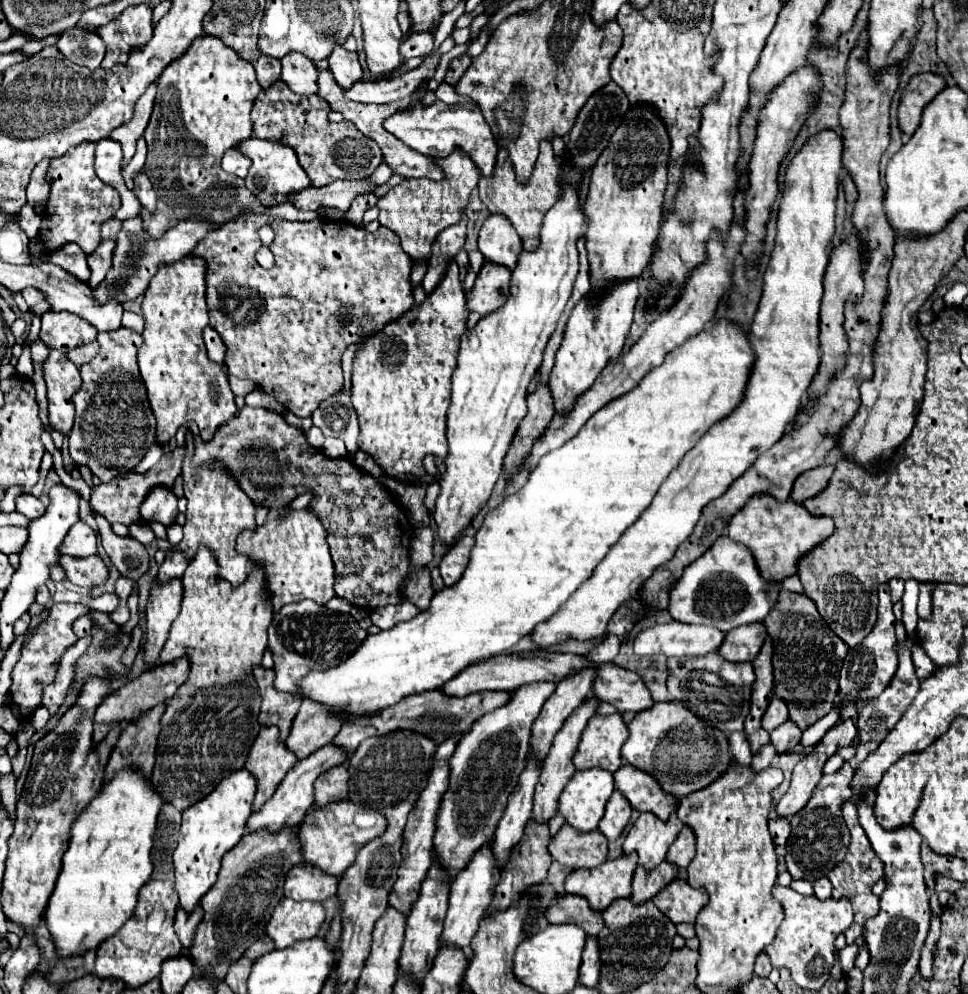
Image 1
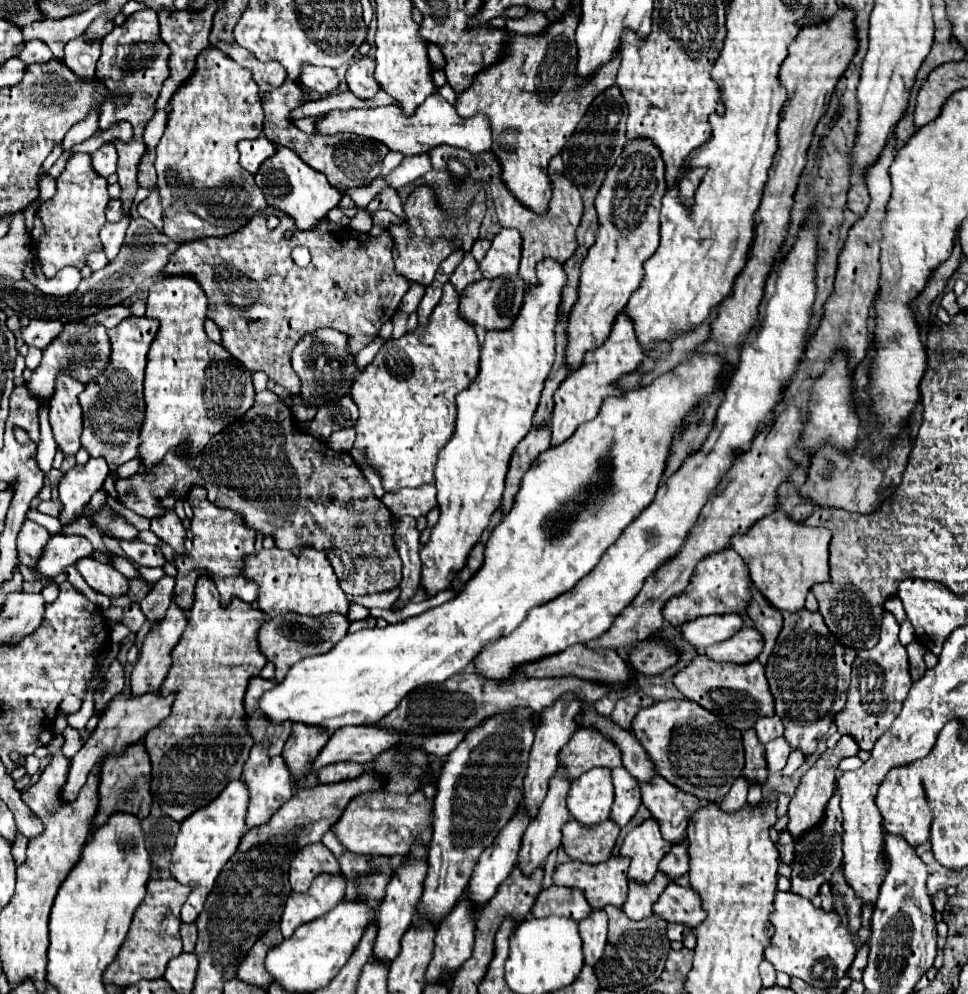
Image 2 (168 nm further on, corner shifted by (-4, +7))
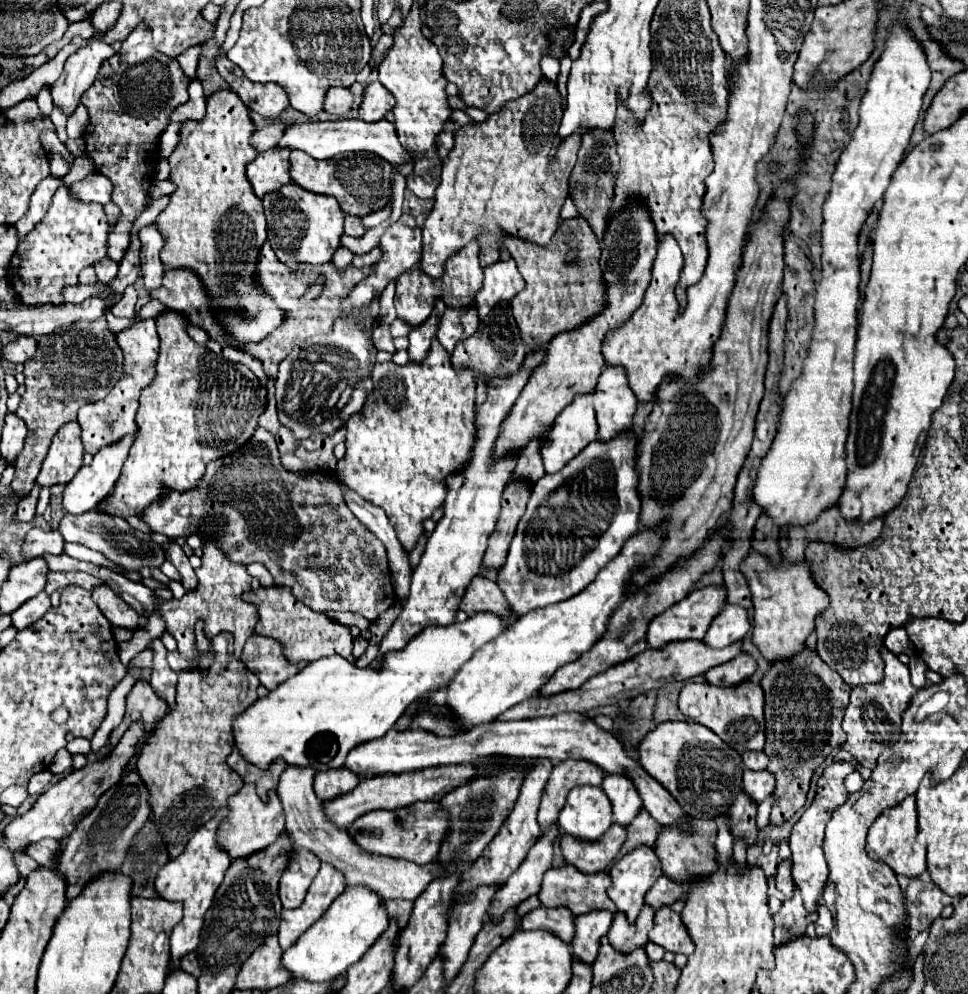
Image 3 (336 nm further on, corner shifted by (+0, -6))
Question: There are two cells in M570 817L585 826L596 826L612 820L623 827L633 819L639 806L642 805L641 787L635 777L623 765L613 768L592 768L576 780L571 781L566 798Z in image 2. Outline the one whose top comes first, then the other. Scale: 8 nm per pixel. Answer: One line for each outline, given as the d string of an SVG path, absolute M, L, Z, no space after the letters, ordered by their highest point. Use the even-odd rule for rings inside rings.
M623 765L611 770L614 787L614 801L610 819L617 826L623 827L633 819L639 806L642 805L641 787L635 777Z
M592 768L571 781L566 803L570 817L585 826L610 820L614 801L611 769Z

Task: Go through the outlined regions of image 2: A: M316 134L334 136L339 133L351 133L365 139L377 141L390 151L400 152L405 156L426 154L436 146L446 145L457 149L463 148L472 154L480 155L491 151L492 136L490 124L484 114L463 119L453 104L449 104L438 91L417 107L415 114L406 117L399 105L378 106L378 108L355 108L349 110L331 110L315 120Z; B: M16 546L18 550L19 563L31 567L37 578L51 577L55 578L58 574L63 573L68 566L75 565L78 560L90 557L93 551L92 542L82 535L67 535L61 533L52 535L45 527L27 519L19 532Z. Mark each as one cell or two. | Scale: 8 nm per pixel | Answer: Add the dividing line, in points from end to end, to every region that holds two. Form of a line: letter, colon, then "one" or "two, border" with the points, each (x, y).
A: one
B: two, border (52, 535), (44, 544), (32, 567)

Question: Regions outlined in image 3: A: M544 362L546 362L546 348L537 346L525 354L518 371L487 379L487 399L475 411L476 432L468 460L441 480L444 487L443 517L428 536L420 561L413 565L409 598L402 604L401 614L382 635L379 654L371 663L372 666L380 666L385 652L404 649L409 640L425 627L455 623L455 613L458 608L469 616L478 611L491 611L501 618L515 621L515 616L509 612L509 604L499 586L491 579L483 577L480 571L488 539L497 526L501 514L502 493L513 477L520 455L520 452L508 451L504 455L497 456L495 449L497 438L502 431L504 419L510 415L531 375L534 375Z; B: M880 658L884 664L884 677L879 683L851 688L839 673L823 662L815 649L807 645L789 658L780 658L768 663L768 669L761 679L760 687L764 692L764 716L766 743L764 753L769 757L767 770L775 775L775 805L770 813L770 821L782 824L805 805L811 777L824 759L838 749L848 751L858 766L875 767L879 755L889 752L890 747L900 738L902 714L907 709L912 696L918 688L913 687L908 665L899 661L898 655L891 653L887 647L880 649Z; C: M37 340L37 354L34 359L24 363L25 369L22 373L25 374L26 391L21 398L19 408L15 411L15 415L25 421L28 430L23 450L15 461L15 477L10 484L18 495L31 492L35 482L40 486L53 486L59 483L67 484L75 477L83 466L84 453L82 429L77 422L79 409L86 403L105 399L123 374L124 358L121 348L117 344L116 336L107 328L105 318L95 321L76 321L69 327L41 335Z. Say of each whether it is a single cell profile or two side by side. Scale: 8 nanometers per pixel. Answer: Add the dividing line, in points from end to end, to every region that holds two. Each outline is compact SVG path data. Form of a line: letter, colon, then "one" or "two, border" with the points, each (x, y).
A: two, border (479, 574), (467, 584), (457, 605), (458, 607)
B: two, border (852, 688), (849, 693), (849, 702), (841, 720), (841, 730), (845, 738), (839, 748)
C: two, border (76, 420), (65, 422), (52, 436), (35, 479), (36, 481)

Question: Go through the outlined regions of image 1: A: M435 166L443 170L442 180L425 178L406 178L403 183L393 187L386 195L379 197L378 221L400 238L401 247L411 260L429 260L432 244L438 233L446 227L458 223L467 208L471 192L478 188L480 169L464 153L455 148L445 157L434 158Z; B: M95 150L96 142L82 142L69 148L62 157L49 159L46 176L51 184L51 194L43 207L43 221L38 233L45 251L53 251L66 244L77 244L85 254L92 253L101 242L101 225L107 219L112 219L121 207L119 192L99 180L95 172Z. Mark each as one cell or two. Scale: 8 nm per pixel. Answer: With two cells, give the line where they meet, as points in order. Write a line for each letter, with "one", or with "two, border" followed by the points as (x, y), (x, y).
A: one
B: one

